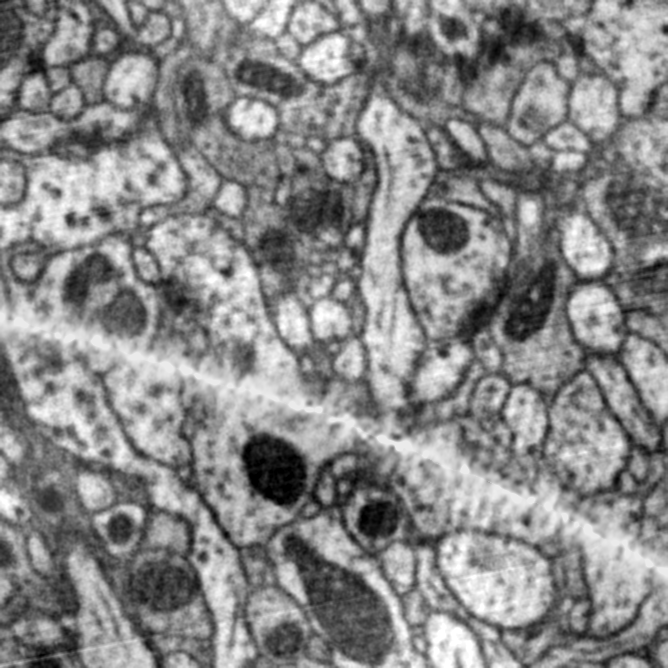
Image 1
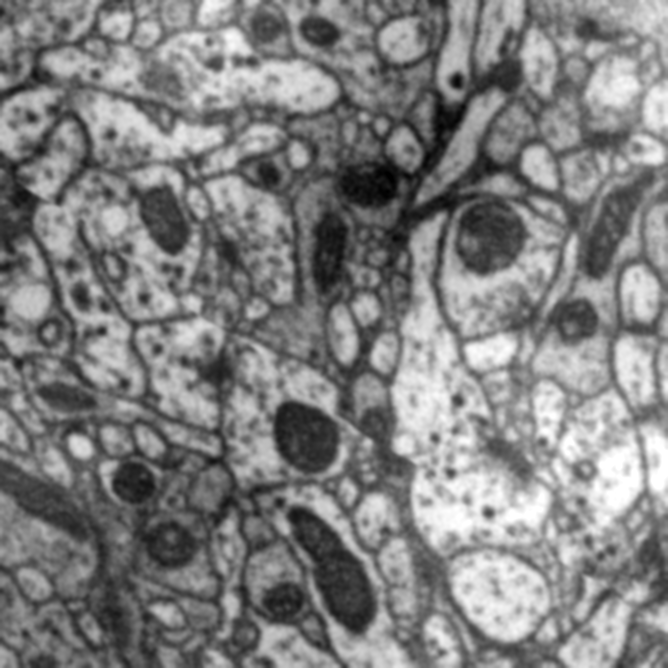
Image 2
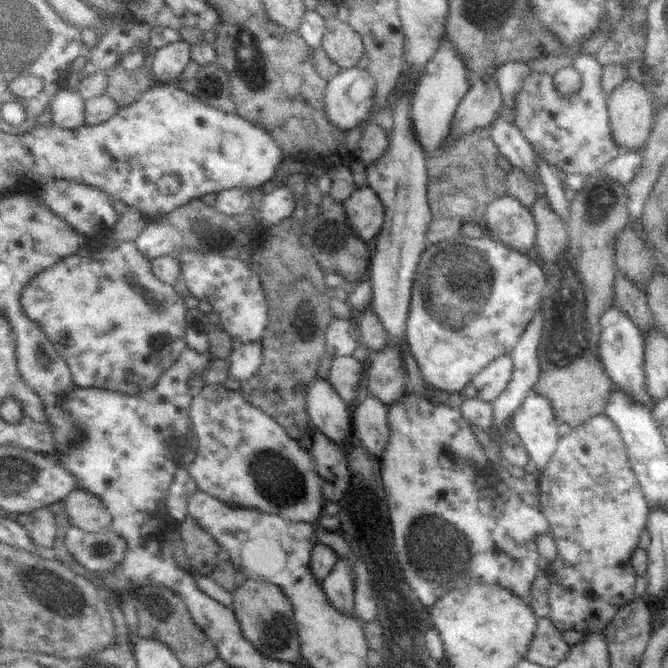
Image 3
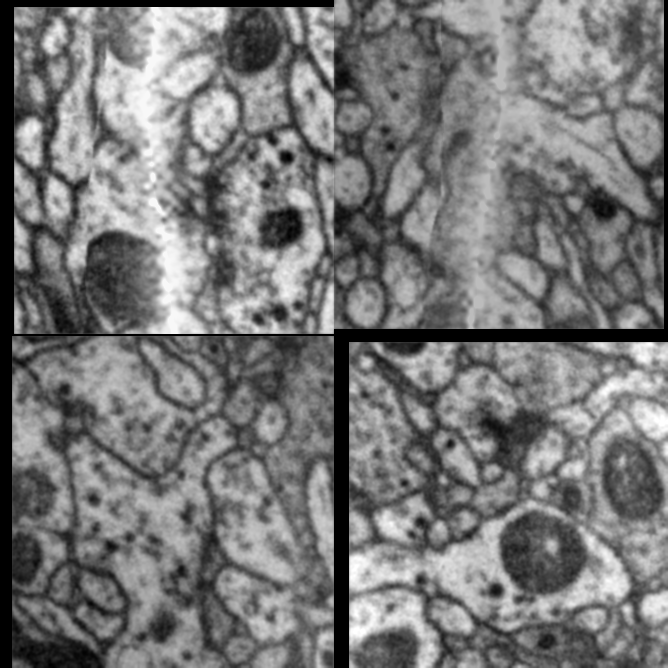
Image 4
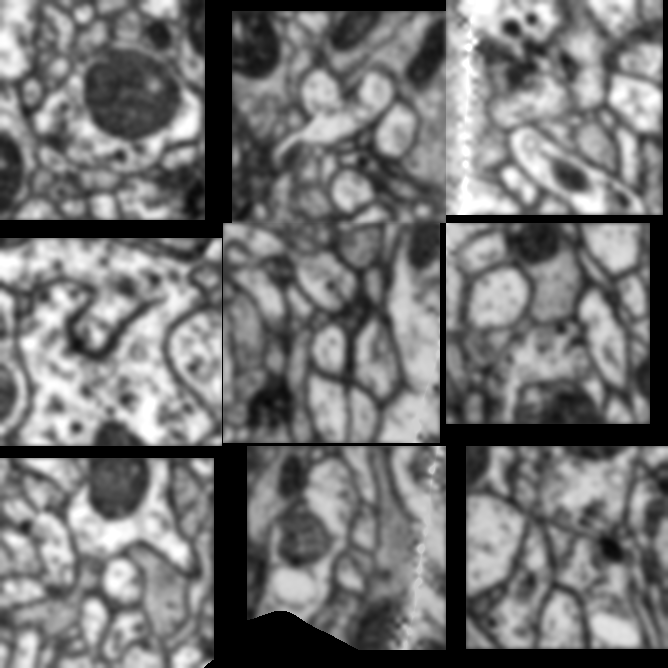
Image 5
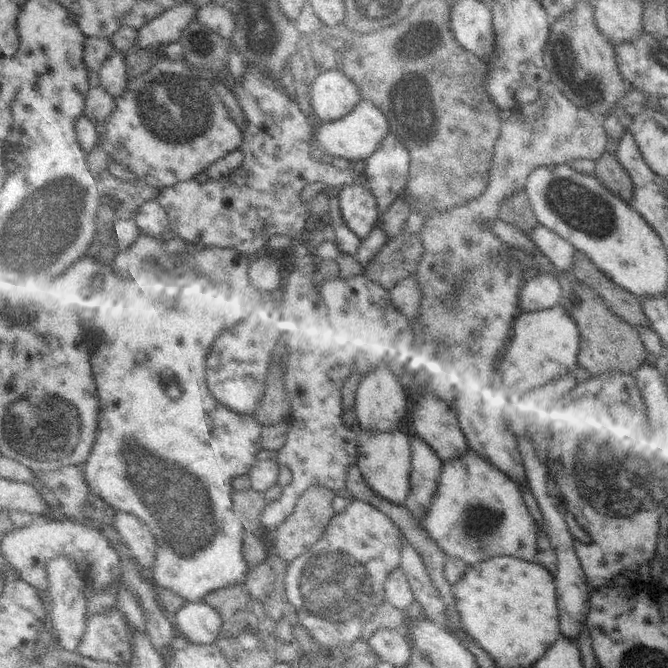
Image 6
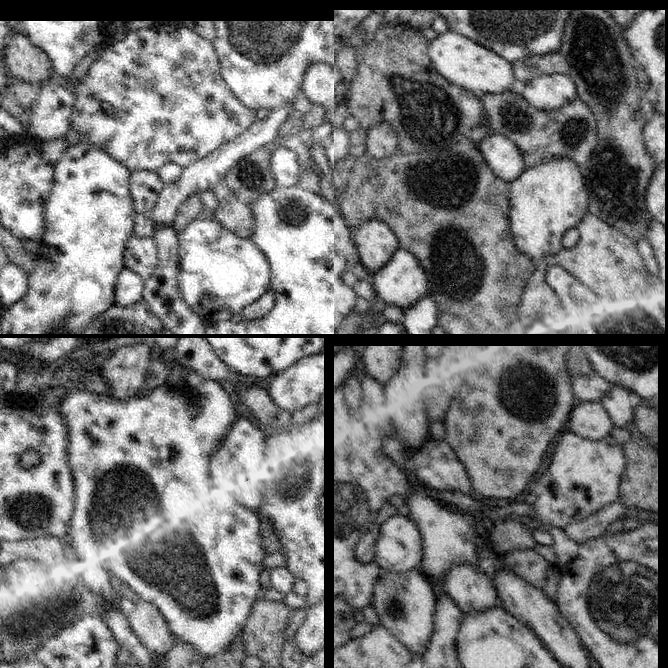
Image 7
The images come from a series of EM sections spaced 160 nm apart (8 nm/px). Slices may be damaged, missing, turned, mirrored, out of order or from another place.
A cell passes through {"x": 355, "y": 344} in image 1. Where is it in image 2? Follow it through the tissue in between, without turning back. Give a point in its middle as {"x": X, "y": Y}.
{"x": 383, "y": 356}

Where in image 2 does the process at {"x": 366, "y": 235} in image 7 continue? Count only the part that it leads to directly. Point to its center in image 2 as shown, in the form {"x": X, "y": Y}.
{"x": 404, "y": 41}

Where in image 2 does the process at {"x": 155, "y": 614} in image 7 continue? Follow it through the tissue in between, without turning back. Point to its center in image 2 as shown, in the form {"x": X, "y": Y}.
{"x": 116, "y": 441}

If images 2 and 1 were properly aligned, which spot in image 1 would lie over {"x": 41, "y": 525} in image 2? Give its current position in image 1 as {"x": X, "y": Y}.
{"x": 36, "y": 596}

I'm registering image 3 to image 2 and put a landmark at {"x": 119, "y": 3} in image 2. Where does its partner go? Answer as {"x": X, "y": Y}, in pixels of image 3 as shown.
{"x": 68, "y": 84}

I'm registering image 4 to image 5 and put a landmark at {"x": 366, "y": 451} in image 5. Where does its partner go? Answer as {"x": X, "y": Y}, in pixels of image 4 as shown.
{"x": 50, "y": 286}

